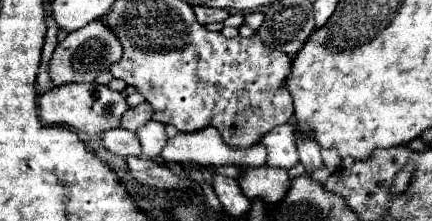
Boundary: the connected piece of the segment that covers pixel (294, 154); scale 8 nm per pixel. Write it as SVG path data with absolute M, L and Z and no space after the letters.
M282 124L272 128L264 138L262 138L262 146L266 146L268 150L268 162L270 166L280 166L290 170L292 166L296 166L298 160L298 150L296 150L296 142L294 142L294 124Z

